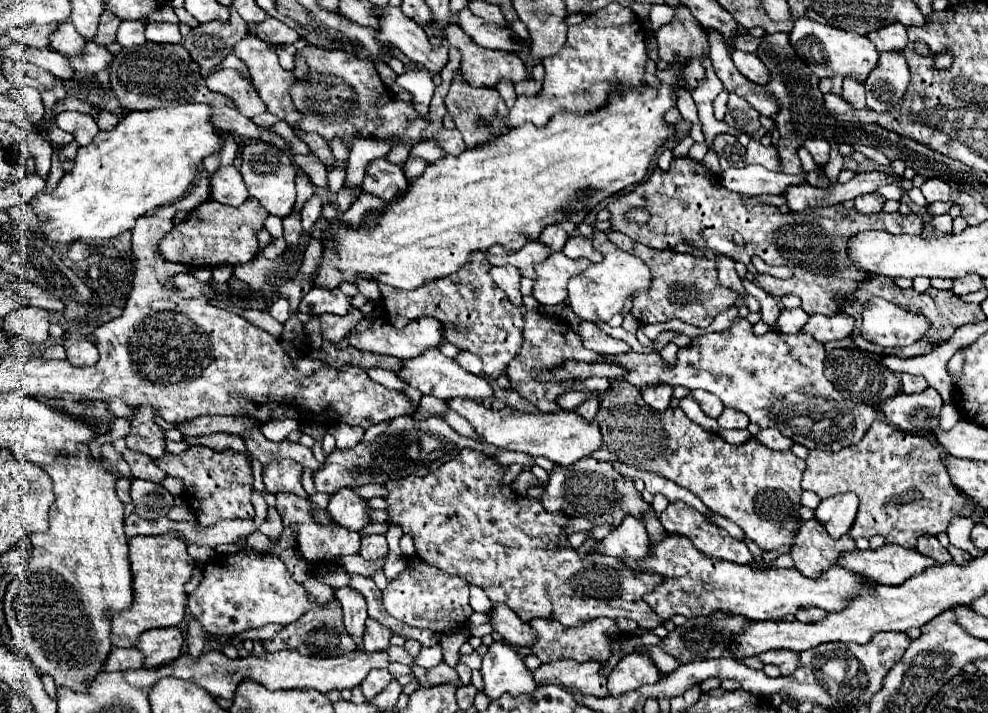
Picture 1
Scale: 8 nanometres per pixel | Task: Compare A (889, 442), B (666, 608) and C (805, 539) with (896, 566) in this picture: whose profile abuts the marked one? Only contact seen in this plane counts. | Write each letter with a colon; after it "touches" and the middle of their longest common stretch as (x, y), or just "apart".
A: touches (900, 545)
B: touches (859, 573)
C: touches (842, 553)

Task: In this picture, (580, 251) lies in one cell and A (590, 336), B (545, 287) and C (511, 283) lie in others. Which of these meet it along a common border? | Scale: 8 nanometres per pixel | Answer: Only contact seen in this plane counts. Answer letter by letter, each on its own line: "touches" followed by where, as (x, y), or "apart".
A: apart
B: touches (576, 258)
C: apart

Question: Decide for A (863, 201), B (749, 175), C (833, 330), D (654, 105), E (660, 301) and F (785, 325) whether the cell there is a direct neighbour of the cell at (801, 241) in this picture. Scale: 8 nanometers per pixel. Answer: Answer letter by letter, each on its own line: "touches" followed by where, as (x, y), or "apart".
A: touches (865, 214)
B: touches (730, 189)
C: touches (824, 314)
D: touches (631, 186)
E: touches (645, 244)
F: touches (805, 310)

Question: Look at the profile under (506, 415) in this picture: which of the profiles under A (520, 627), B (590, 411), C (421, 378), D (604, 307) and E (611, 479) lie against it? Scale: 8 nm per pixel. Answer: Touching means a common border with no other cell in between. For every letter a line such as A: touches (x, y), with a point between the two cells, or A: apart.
A: apart
B: touches (583, 417)
C: touches (465, 399)
D: apart
E: touches (577, 460)

